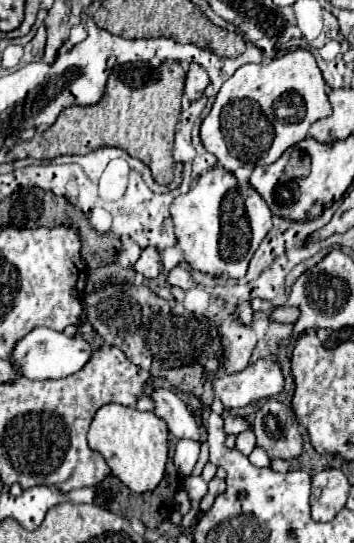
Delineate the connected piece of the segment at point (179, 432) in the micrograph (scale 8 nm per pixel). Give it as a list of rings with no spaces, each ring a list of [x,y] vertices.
[[[151,386],[151,400],[155,404],[153,414],[165,420],[169,432],[175,438],[191,438],[195,442],[205,442],[205,428],[199,428],[187,404],[169,388]]]

